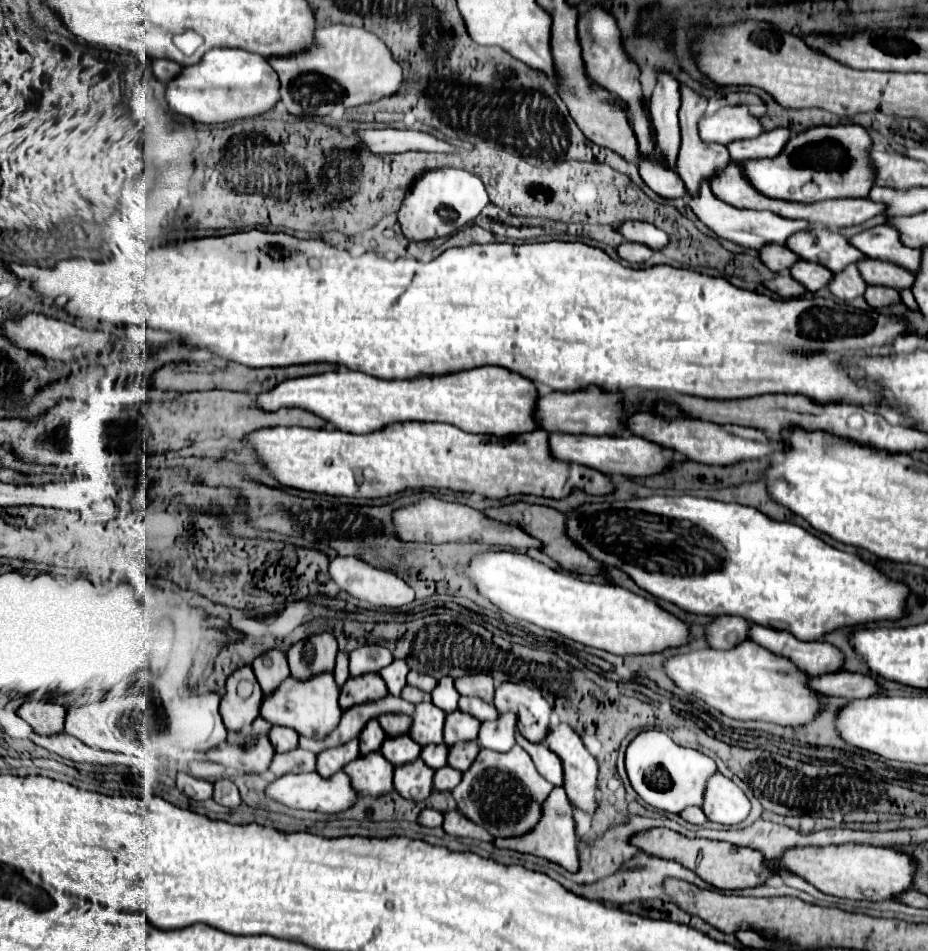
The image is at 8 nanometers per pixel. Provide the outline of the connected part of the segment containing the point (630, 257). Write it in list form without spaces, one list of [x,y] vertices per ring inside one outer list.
[[[622,242],[622,244],[616,248],[616,252],[618,252],[618,256],[620,256],[622,260],[632,262],[632,264],[642,264],[642,262],[646,262],[646,260],[654,254],[652,248],[648,248],[648,246],[644,246],[644,244],[636,244],[636,242]]]

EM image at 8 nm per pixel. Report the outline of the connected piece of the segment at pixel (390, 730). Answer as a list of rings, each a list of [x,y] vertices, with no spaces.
[[[382,714],[382,716],[378,716],[378,722],[388,736],[400,736],[400,734],[408,732],[412,718],[408,714]]]

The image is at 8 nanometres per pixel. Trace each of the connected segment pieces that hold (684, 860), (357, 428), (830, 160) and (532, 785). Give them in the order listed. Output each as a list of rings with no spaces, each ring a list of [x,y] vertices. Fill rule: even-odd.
[[[650,828],[644,832],[638,832],[630,838],[630,844],[640,848],[642,852],[674,860],[680,866],[694,870],[704,882],[712,884],[714,888],[728,890],[728,888],[748,888],[758,886],[766,880],[766,874],[770,874],[770,868],[764,864],[764,856],[756,850],[732,846],[728,842],[714,842],[714,840],[700,840],[700,838],[686,838],[670,828]]]
[[[484,366],[446,376],[418,376],[412,380],[382,380],[362,372],[326,372],[284,380],[268,394],[256,396],[264,410],[300,406],[316,412],[334,428],[356,434],[370,434],[394,422],[446,422],[470,434],[526,434],[538,428],[534,408],[538,390],[532,380],[502,366]]]
[[[858,124],[814,126],[788,140],[778,158],[744,160],[742,168],[756,190],[770,198],[794,202],[820,202],[830,198],[866,198],[874,168],[868,158],[872,140]]]
[[[520,746],[504,754],[480,748],[472,766],[462,774],[462,782],[452,790],[452,796],[464,816],[484,826],[494,838],[508,838],[536,826],[540,820],[540,804],[552,788],[554,786],[538,774],[532,758]]]

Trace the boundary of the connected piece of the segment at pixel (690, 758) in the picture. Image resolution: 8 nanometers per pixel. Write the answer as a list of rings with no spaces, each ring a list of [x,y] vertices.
[[[662,730],[640,732],[626,748],[626,772],[636,794],[650,806],[664,812],[680,812],[686,806],[700,806],[704,782],[716,772],[716,764],[706,754],[678,746]]]

